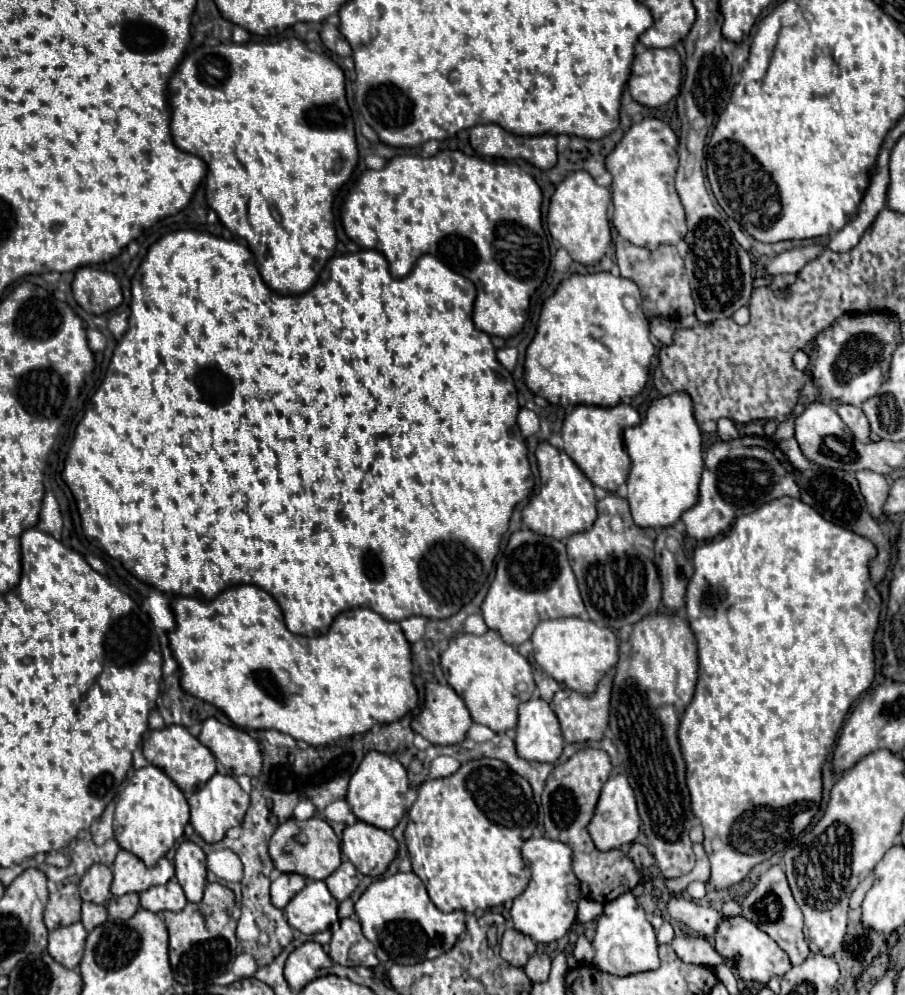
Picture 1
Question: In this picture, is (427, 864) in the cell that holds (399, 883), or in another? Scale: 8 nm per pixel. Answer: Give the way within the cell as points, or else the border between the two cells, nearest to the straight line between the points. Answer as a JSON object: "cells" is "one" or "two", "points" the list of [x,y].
{"cells":"two","points":[[413,871],[424,883],[430,900],[432,900],[440,912],[448,913],[454,912],[454,910],[463,910],[468,914]]}

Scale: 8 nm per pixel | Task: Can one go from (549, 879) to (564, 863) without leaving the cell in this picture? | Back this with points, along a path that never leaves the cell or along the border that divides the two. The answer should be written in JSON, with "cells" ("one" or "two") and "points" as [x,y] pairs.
{"cells":"one","points":[[556,871]]}

